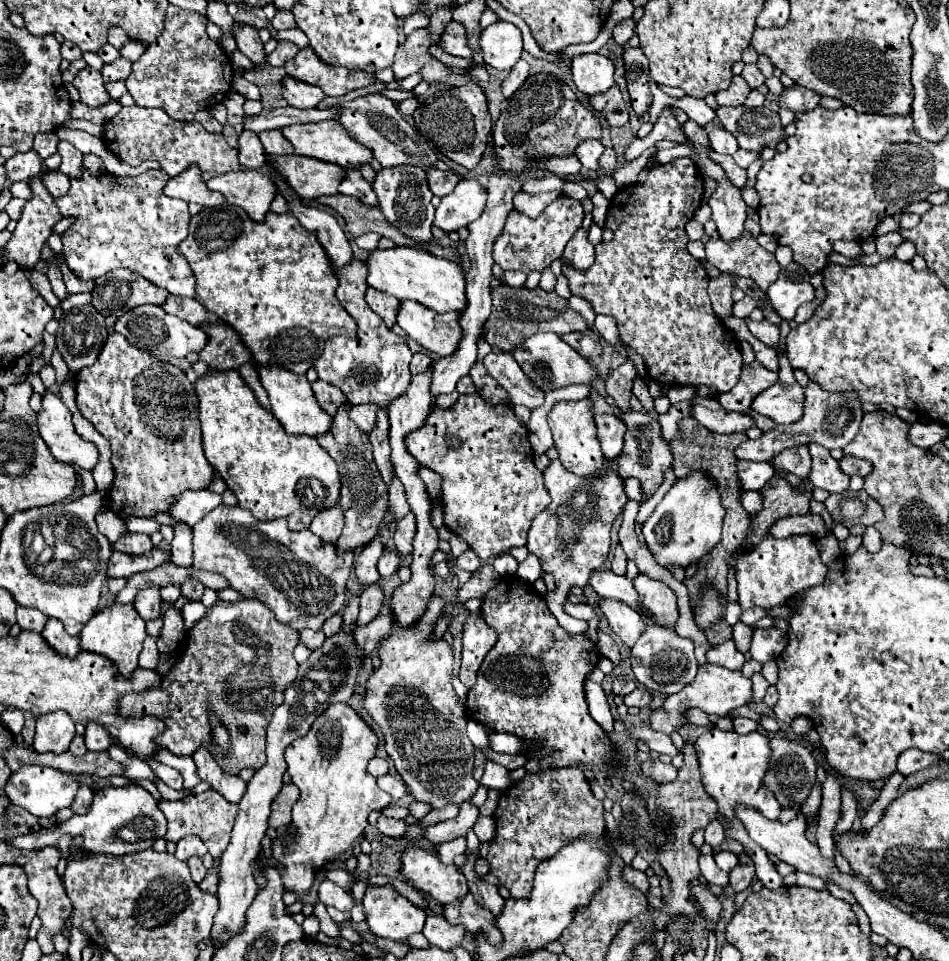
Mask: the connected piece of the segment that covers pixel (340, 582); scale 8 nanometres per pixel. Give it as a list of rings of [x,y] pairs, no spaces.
[[[218,505],[212,513],[208,513],[194,531],[194,567],[220,573],[228,579],[230,587],[236,589],[242,597],[254,597],[272,609],[274,617],[296,629],[322,631],[322,623],[340,613],[346,603],[346,581],[350,577],[350,567],[354,563],[354,553],[336,553],[336,545],[328,545],[320,541],[310,529],[290,531],[284,519],[274,521],[258,521],[252,513],[236,507]]]

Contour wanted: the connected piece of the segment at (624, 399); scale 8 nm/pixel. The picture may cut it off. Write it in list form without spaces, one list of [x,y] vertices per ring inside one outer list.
[[[624,361],[620,367],[612,369],[606,377],[606,393],[616,401],[620,411],[630,411],[630,397],[632,397],[632,381],[638,377],[632,361]]]

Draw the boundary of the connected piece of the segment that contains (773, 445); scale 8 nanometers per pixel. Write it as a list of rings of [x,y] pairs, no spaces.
[[[814,381],[808,383],[806,393],[804,393],[804,415],[800,421],[774,427],[766,431],[760,439],[756,441],[744,441],[736,447],[736,459],[748,459],[748,461],[772,461],[780,451],[796,445],[810,445],[818,443],[826,449],[842,449],[846,443],[856,437],[856,431],[862,421],[862,407],[860,401],[854,393],[828,393],[822,387],[818,387]]]

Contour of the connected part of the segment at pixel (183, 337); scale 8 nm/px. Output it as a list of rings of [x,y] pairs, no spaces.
[[[140,305],[120,315],[114,323],[114,331],[122,333],[132,347],[138,347],[146,353],[152,353],[158,359],[164,357],[186,357],[188,353],[200,353],[208,341],[206,333],[200,327],[194,327],[174,315],[168,315],[158,305]]]

